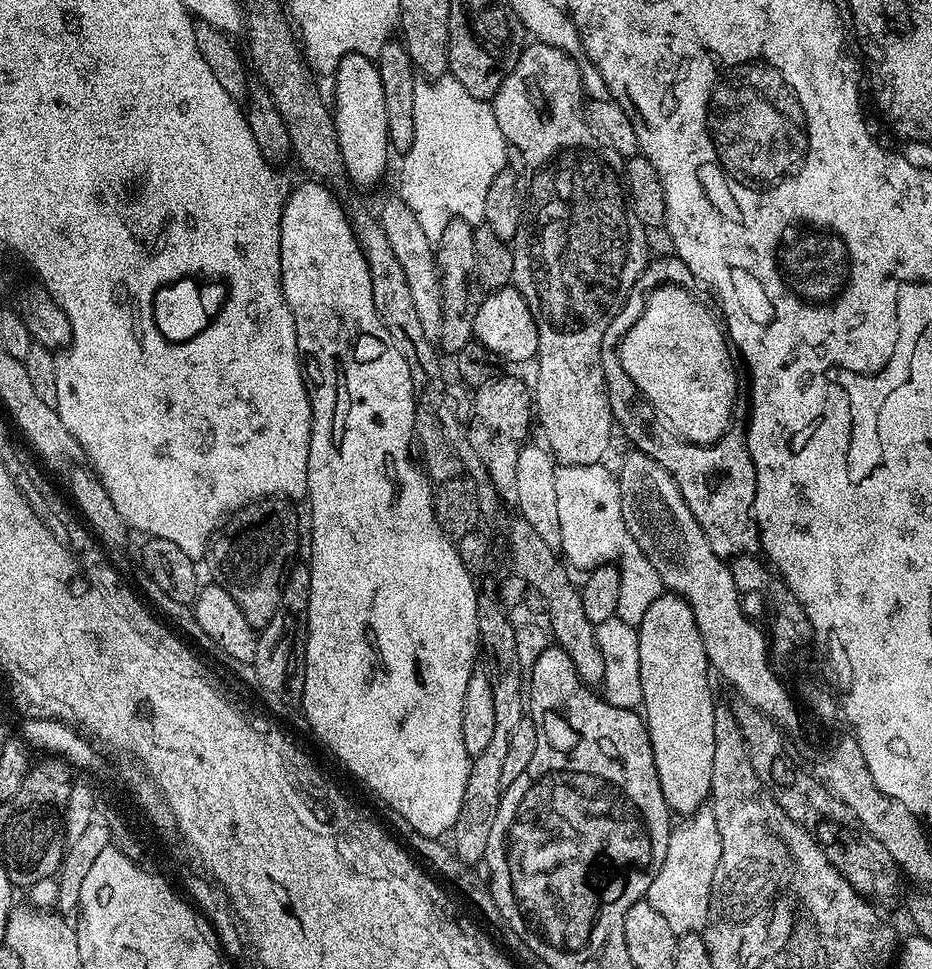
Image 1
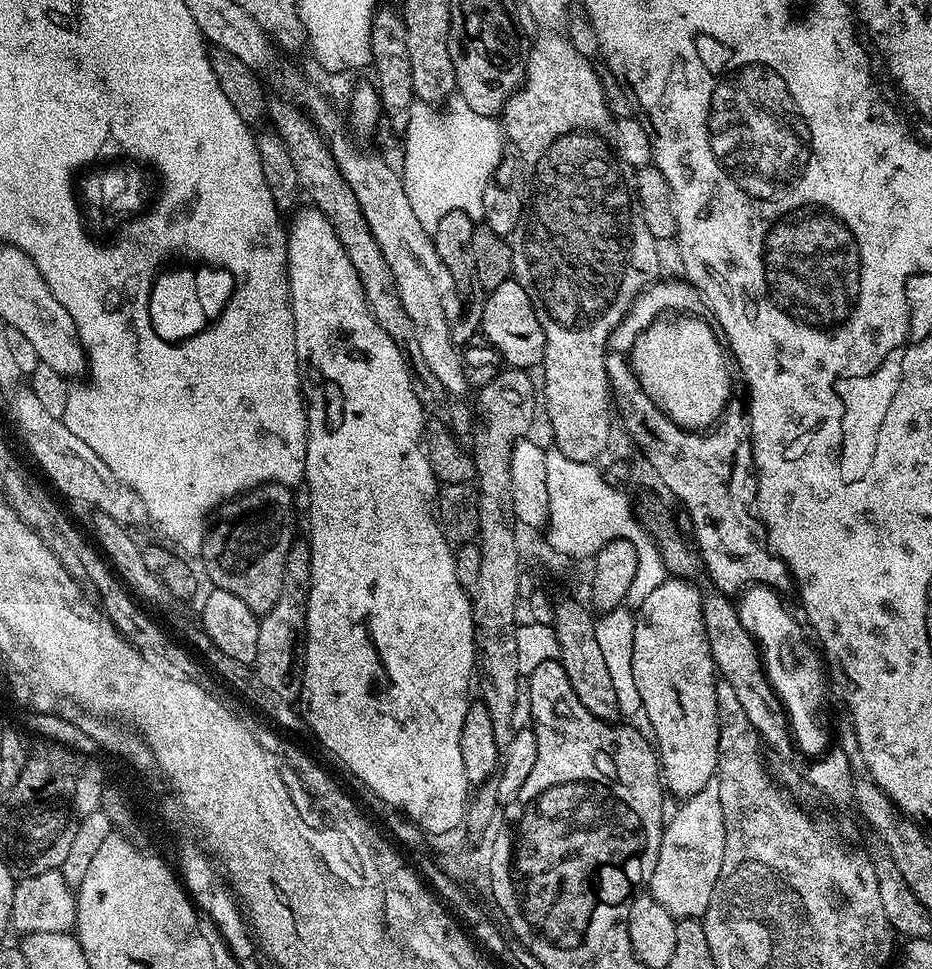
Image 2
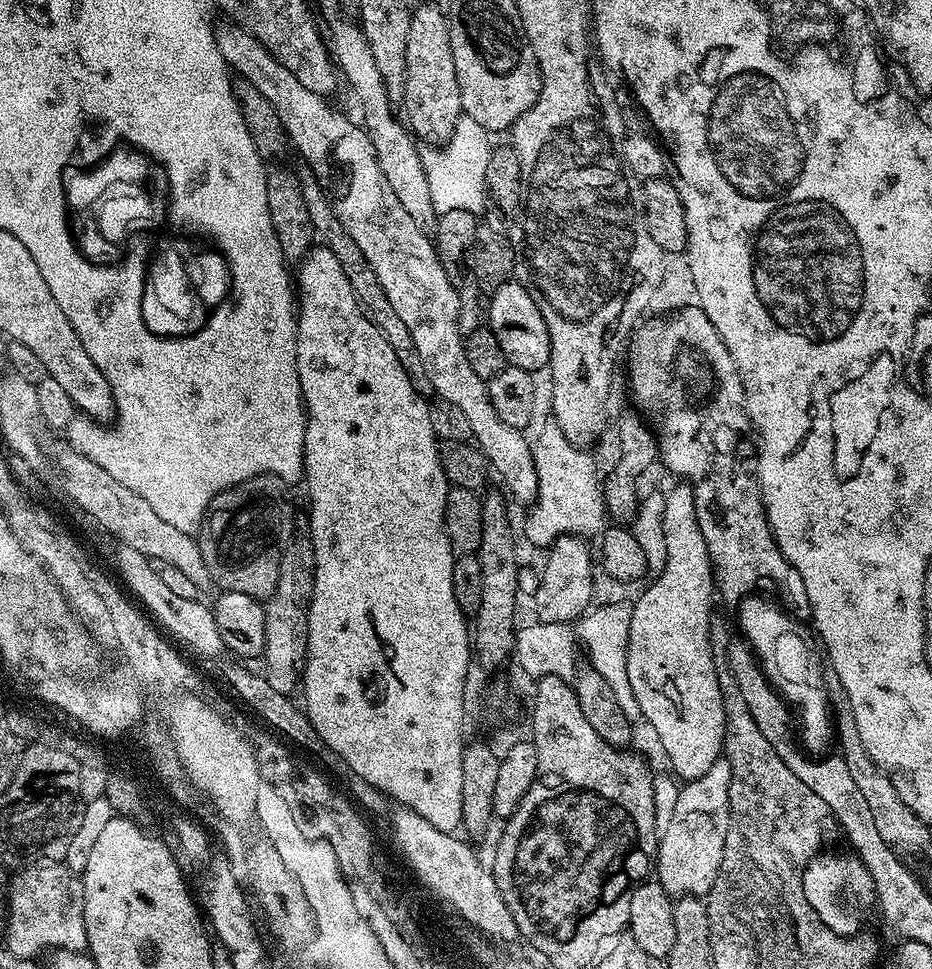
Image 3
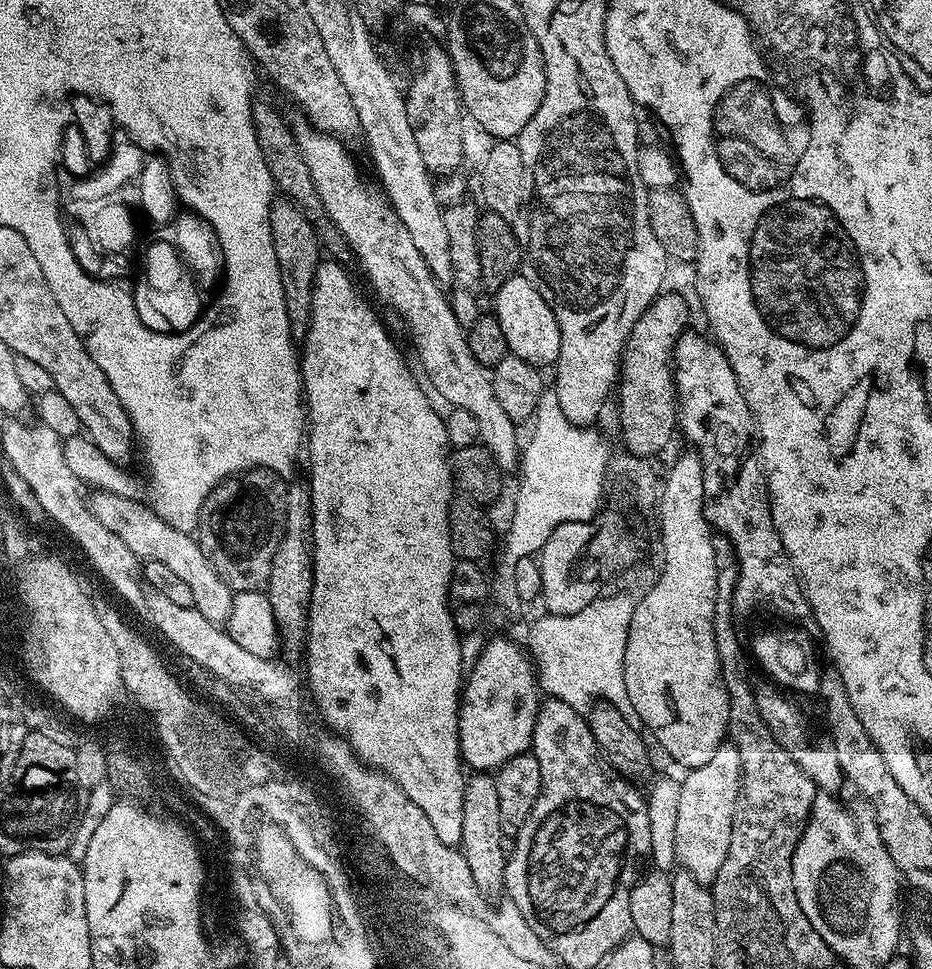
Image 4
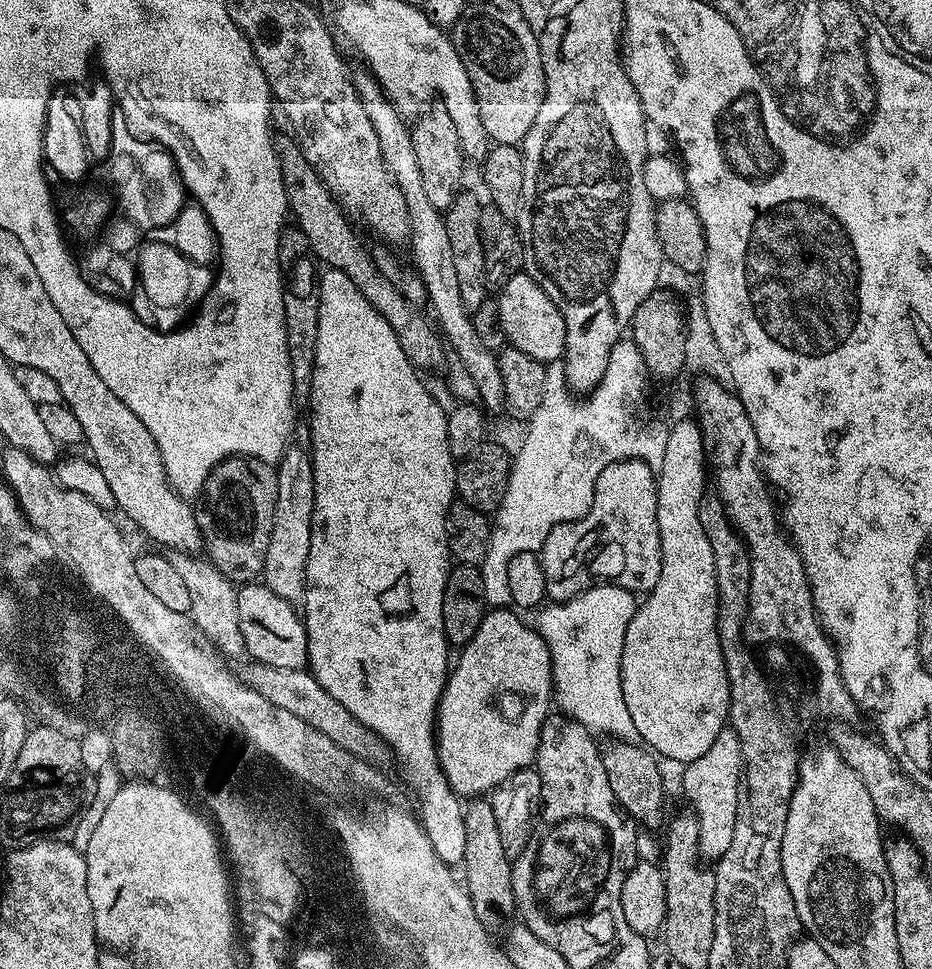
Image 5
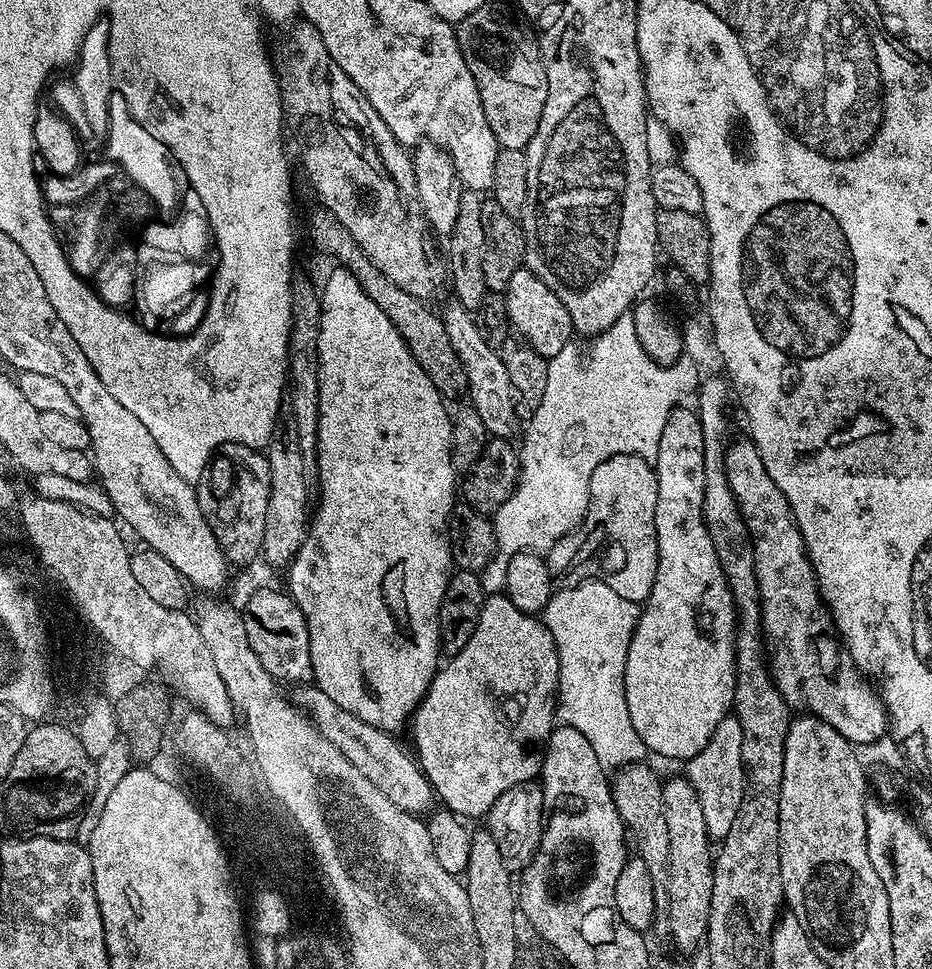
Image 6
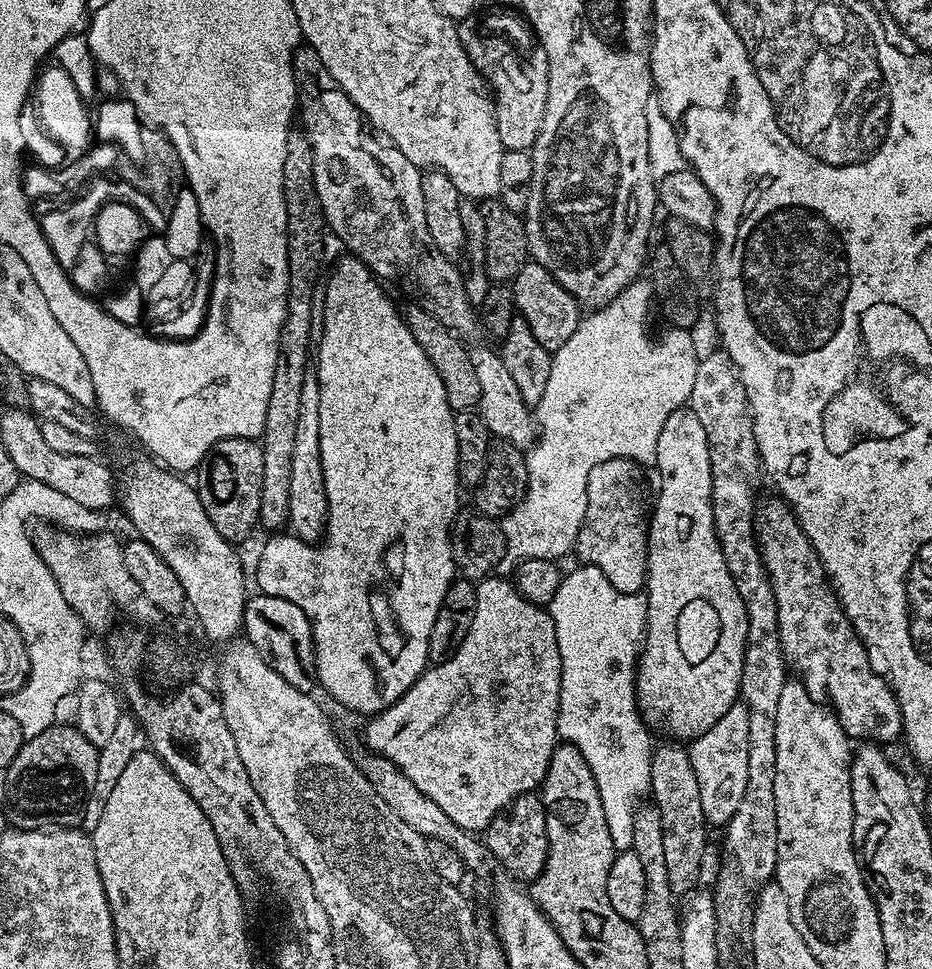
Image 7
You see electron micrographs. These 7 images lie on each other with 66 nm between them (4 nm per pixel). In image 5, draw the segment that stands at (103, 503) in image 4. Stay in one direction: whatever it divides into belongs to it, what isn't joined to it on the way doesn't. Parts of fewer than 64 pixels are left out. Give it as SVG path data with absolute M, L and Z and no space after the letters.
M176 554L171 557L172 564L182 574L190 589L190 619L195 627L212 642L211 647L219 650L225 657L245 655L242 630L238 626L238 588L226 579L207 559L193 558L188 554Z

